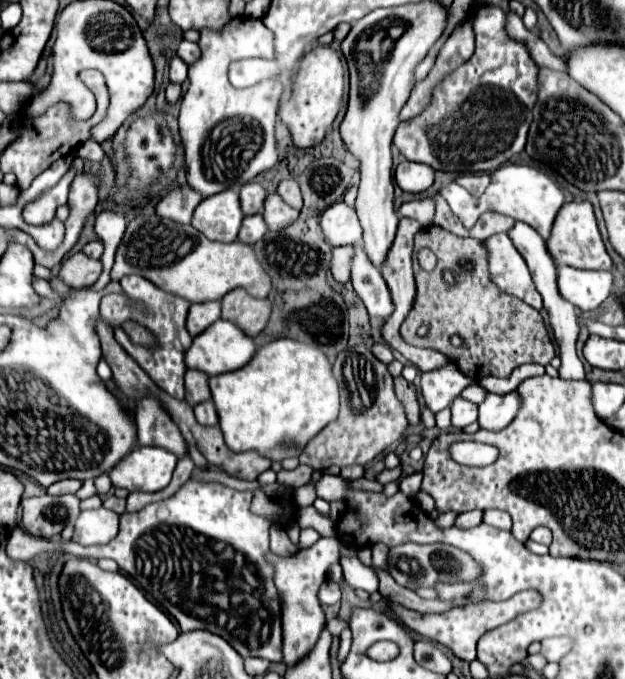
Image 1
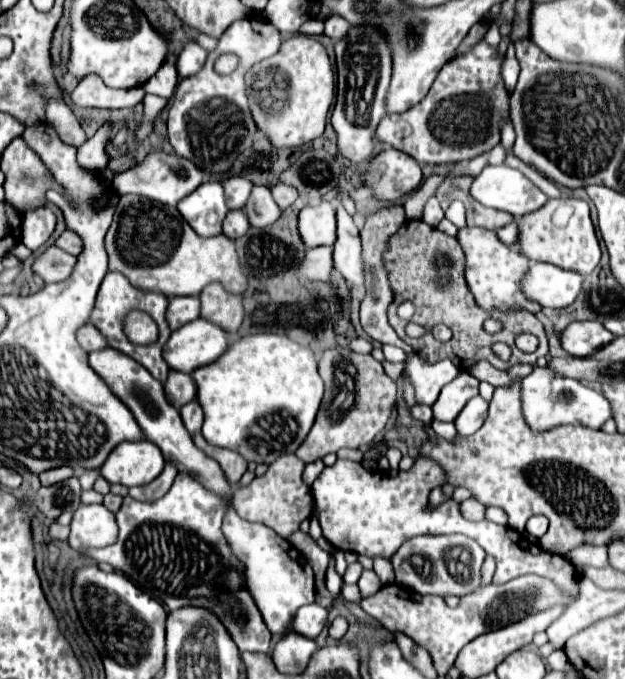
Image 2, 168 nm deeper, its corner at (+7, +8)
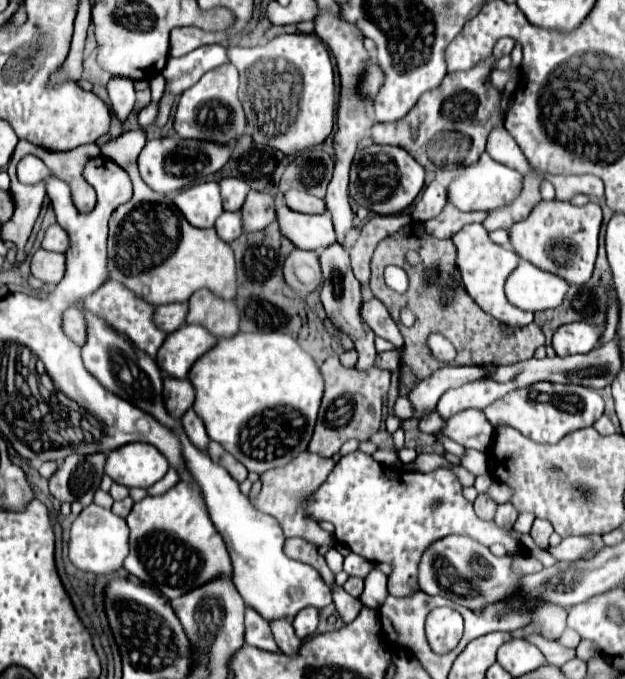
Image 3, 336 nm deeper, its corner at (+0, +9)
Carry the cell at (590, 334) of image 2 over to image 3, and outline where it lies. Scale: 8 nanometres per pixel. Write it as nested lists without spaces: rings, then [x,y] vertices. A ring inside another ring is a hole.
[[[564,324],[556,330],[552,338],[552,348],[558,356],[570,356],[570,354],[586,354],[594,346],[598,346],[602,328],[594,328],[590,324]]]

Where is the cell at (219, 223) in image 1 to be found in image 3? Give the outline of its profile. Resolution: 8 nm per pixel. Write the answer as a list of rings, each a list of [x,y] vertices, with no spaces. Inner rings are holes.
[[[202,182],[190,186],[176,194],[174,204],[196,228],[212,228],[216,218],[224,212],[218,182]]]

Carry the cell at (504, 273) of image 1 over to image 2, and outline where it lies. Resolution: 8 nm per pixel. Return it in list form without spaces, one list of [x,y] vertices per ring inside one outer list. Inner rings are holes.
[[[465,227],[457,233],[457,239],[465,251],[467,257],[467,269],[465,279],[469,285],[469,291],[473,293],[475,301],[483,309],[525,309],[529,313],[539,313],[541,305],[527,299],[521,291],[521,281],[529,271],[529,259],[517,253],[517,249],[509,249],[495,231],[483,229],[483,227]]]

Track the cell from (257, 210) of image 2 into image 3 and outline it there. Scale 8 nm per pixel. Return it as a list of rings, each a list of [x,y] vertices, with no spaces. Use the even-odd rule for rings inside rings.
[[[248,192],[242,206],[242,228],[244,232],[258,232],[276,220],[276,202],[266,192]]]

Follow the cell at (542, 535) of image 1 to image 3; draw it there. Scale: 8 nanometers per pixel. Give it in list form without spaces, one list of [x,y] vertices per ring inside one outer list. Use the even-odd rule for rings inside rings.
[[[536,518],[534,524],[532,524],[532,530],[530,530],[530,536],[532,536],[534,542],[544,550],[544,548],[548,546],[548,538],[550,538],[552,532],[554,532],[554,530],[552,530],[552,524],[548,524],[548,522],[542,520],[542,518]]]

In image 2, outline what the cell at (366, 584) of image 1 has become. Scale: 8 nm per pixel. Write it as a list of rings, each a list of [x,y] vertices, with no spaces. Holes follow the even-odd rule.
[[[363,571],[357,585],[359,585],[359,589],[361,589],[361,595],[363,595],[363,597],[369,597],[369,595],[377,593],[377,589],[381,589],[383,583],[381,583],[379,577],[375,575],[375,571]]]

